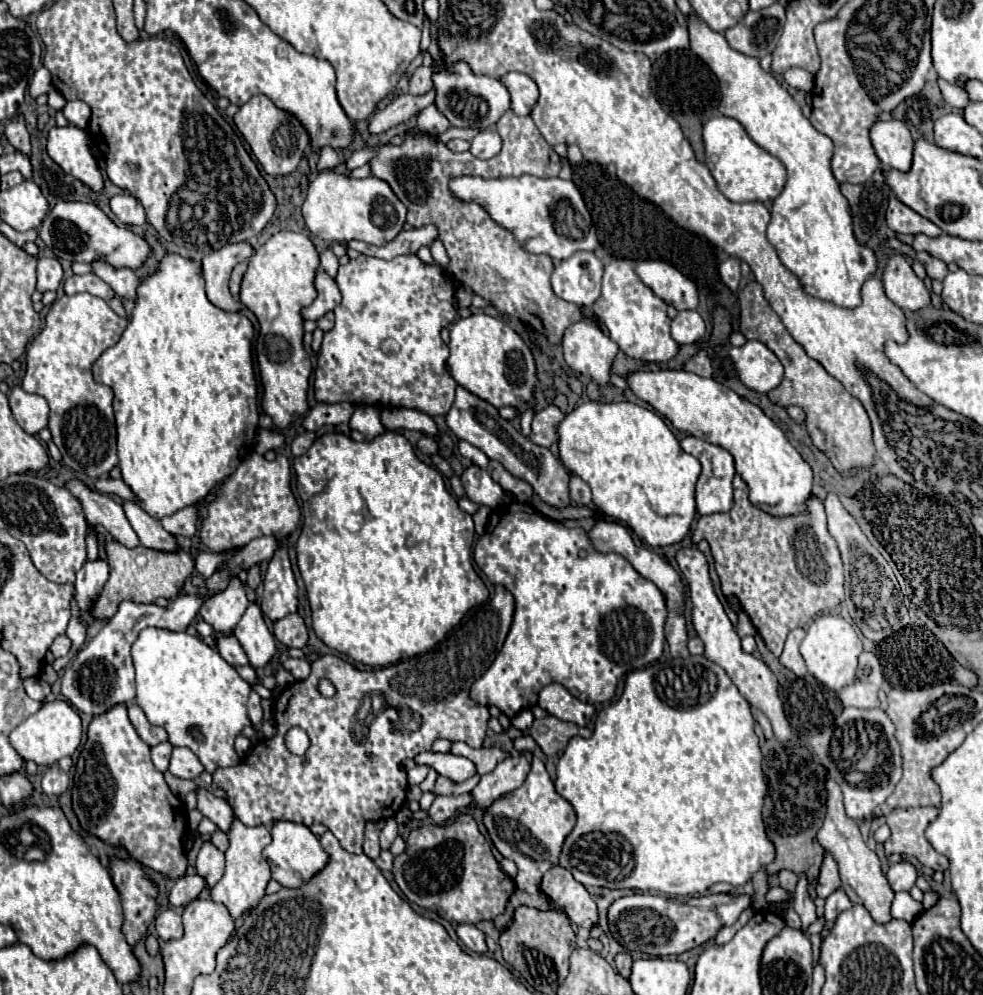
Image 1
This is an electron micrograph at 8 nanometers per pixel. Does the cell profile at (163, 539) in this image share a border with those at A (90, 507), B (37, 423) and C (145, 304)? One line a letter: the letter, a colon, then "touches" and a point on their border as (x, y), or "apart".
A: touches (130, 524)
B: apart
C: touches (147, 512)

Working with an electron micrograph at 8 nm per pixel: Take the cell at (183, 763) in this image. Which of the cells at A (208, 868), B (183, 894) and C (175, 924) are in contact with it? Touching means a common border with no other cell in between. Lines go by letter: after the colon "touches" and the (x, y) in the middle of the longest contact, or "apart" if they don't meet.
A: apart
B: apart
C: apart

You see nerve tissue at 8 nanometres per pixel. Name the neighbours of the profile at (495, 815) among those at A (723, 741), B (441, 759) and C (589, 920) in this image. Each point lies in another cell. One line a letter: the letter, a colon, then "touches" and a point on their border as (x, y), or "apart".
A: touches (575, 818)
B: apart
C: touches (544, 873)

